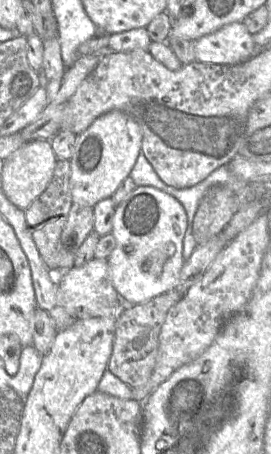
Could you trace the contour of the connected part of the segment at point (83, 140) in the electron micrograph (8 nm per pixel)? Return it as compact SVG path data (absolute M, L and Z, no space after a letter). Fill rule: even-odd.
M113 110L98 117L84 132L77 136L71 157L70 191L73 203L94 208L106 198L111 198L119 185L129 176L141 152L142 132L140 126L130 116Z

